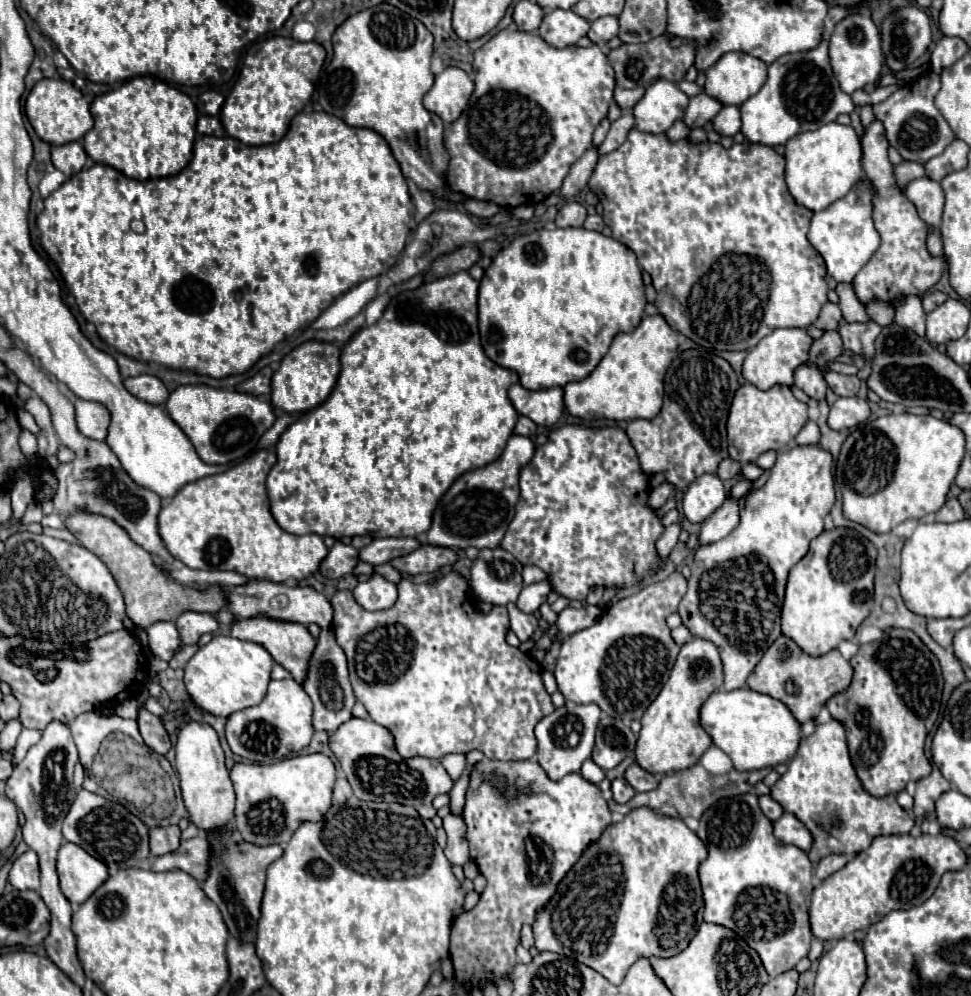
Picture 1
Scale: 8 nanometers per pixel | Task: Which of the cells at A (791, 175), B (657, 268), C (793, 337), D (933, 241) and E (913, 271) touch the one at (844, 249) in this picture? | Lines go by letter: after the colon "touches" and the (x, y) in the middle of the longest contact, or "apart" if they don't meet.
A: touches (838, 199)
B: touches (815, 247)
C: apart
D: apart
E: touches (874, 227)

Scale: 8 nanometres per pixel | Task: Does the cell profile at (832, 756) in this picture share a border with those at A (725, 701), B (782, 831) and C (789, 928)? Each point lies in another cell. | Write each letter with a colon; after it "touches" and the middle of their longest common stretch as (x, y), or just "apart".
A: touches (795, 753)
B: touches (804, 827)
C: touches (809, 859)

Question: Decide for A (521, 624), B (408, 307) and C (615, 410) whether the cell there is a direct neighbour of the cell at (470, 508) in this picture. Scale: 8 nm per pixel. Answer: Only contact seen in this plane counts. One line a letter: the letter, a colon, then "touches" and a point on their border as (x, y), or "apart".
A: apart
B: touches (461, 475)
C: apart

